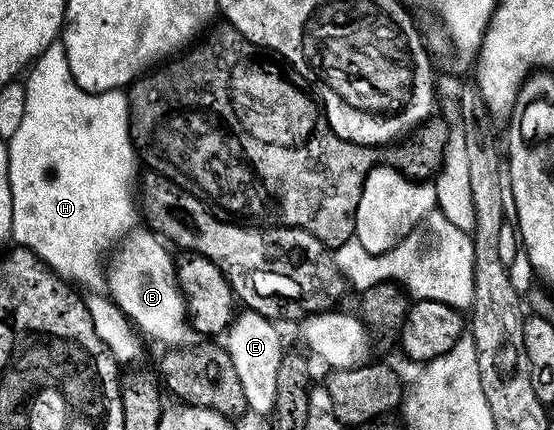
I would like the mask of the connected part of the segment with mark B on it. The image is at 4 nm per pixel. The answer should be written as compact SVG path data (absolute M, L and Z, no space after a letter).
M139 230L124 238L123 252L110 260L105 273L106 292L142 336L171 349L190 346L195 334L186 318L186 300L176 280L174 256L167 253L166 244L154 232Z

